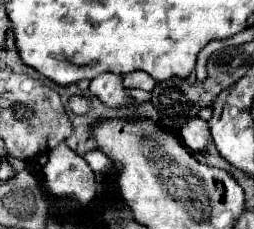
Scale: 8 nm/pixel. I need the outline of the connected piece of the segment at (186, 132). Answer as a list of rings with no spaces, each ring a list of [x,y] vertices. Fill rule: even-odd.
[[[200,117],[188,119],[188,123],[184,123],[182,129],[180,129],[180,139],[192,153],[202,151],[206,147],[206,143],[210,141],[208,123],[204,119],[200,119]]]

